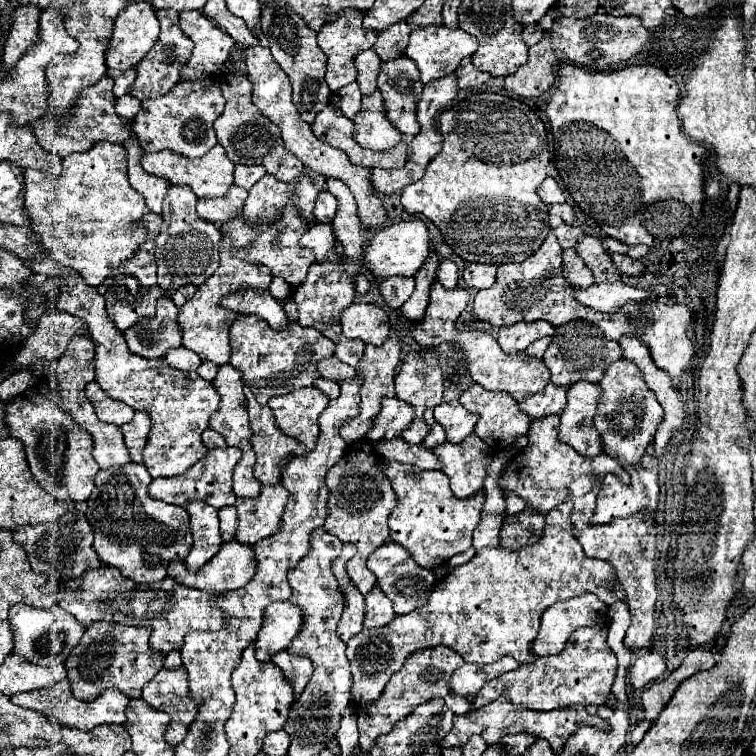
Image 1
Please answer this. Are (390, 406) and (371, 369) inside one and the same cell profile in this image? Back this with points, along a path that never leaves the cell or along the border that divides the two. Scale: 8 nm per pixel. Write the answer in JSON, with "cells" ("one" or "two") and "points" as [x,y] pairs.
{"cells":"two","points":[[366,438],[367,431],[369,431],[375,417],[381,411],[383,397],[395,396]]}

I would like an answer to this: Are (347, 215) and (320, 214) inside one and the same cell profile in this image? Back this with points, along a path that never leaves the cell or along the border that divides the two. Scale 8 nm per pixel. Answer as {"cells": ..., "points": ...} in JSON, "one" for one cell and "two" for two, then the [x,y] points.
{"cells":"two","points":[[327,190],[329,191],[329,193],[332,193],[337,198],[338,201],[337,214],[335,215],[335,218],[332,222]]}

